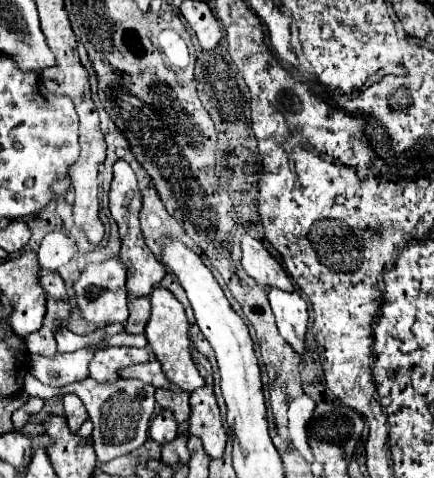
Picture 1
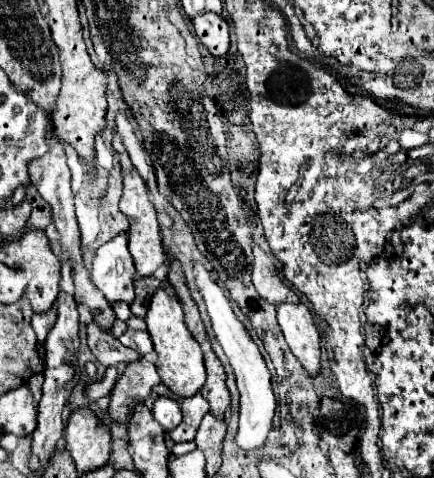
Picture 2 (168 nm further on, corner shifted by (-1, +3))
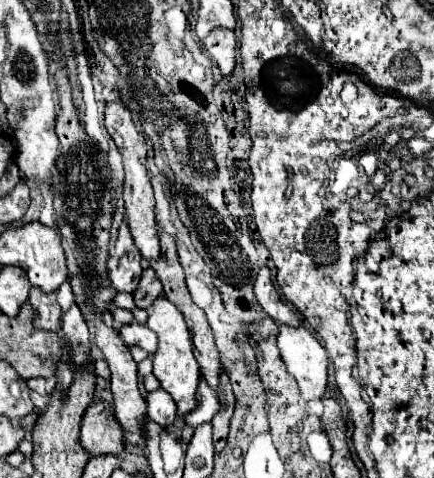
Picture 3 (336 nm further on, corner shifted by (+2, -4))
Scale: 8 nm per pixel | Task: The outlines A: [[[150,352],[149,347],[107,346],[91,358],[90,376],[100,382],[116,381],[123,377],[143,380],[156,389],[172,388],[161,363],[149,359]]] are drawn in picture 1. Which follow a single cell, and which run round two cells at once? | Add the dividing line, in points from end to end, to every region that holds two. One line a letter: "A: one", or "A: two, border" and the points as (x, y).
A: two, border (150, 360), (135, 362), (122, 367), (117, 372), (120, 376)

